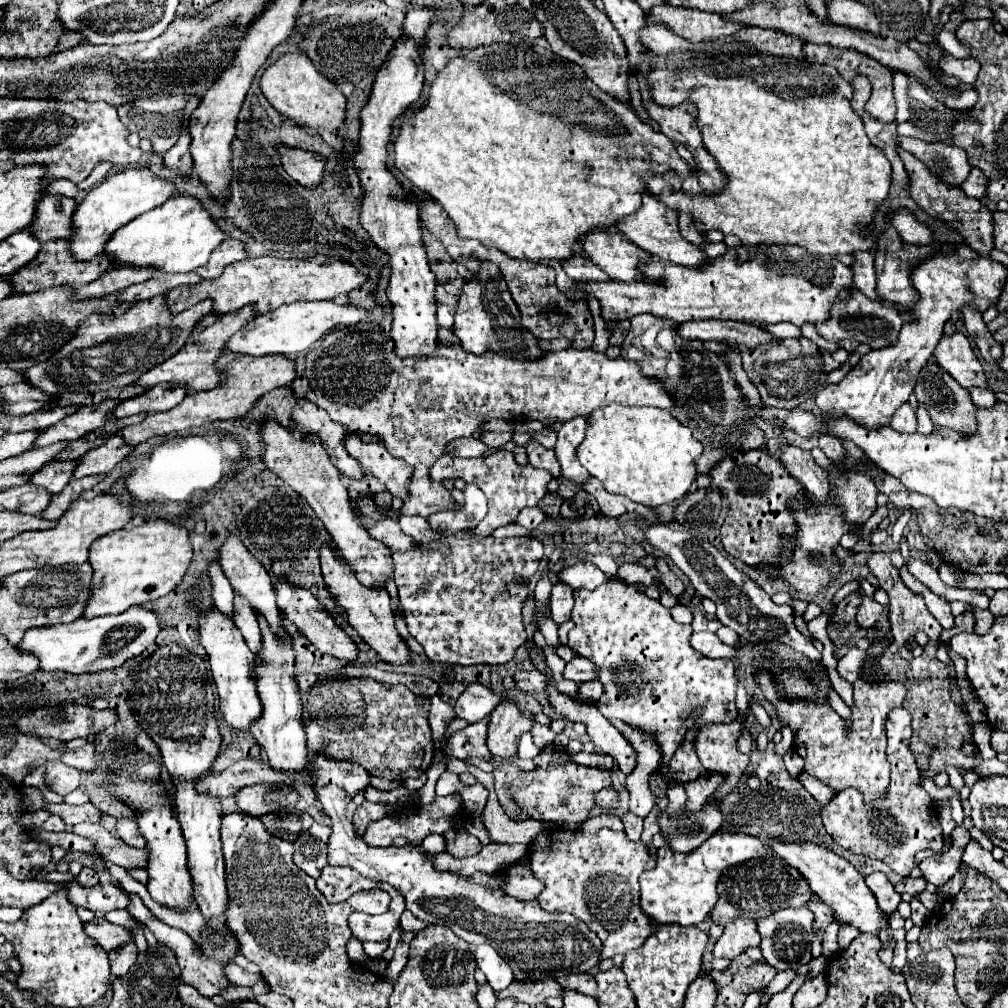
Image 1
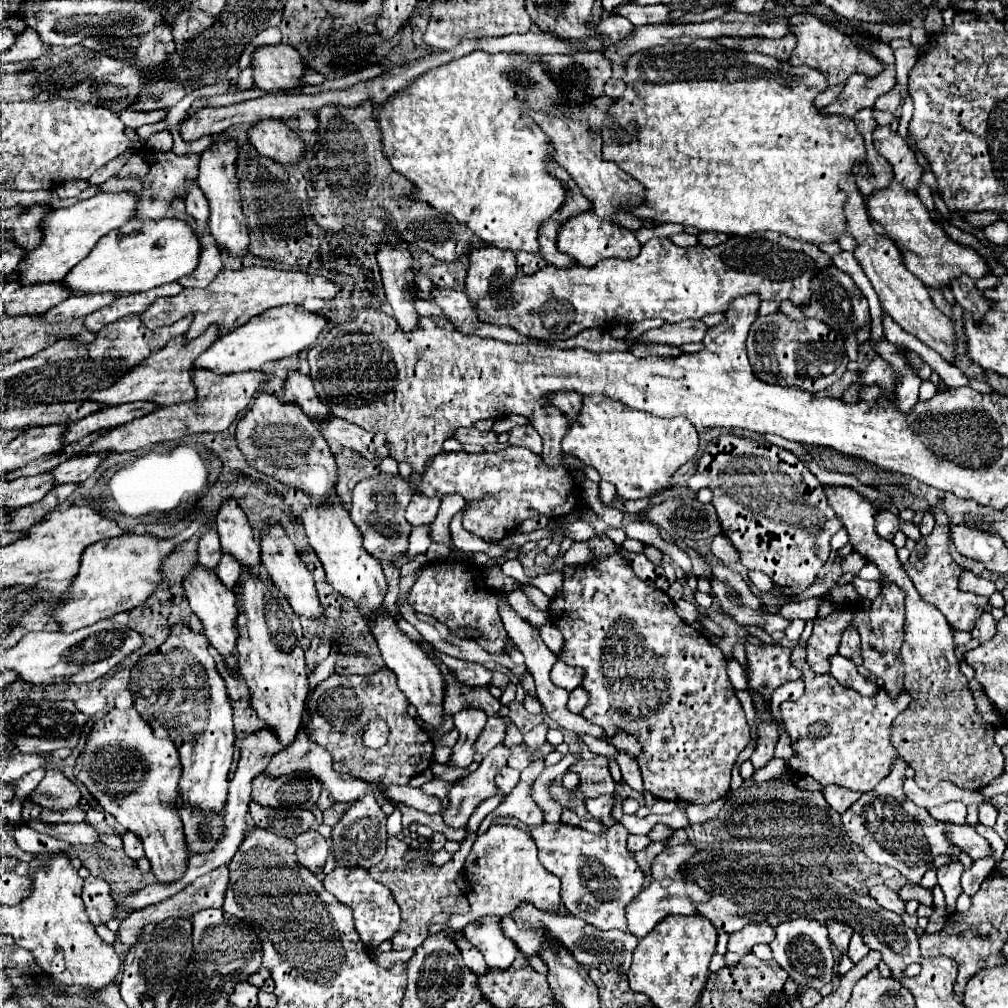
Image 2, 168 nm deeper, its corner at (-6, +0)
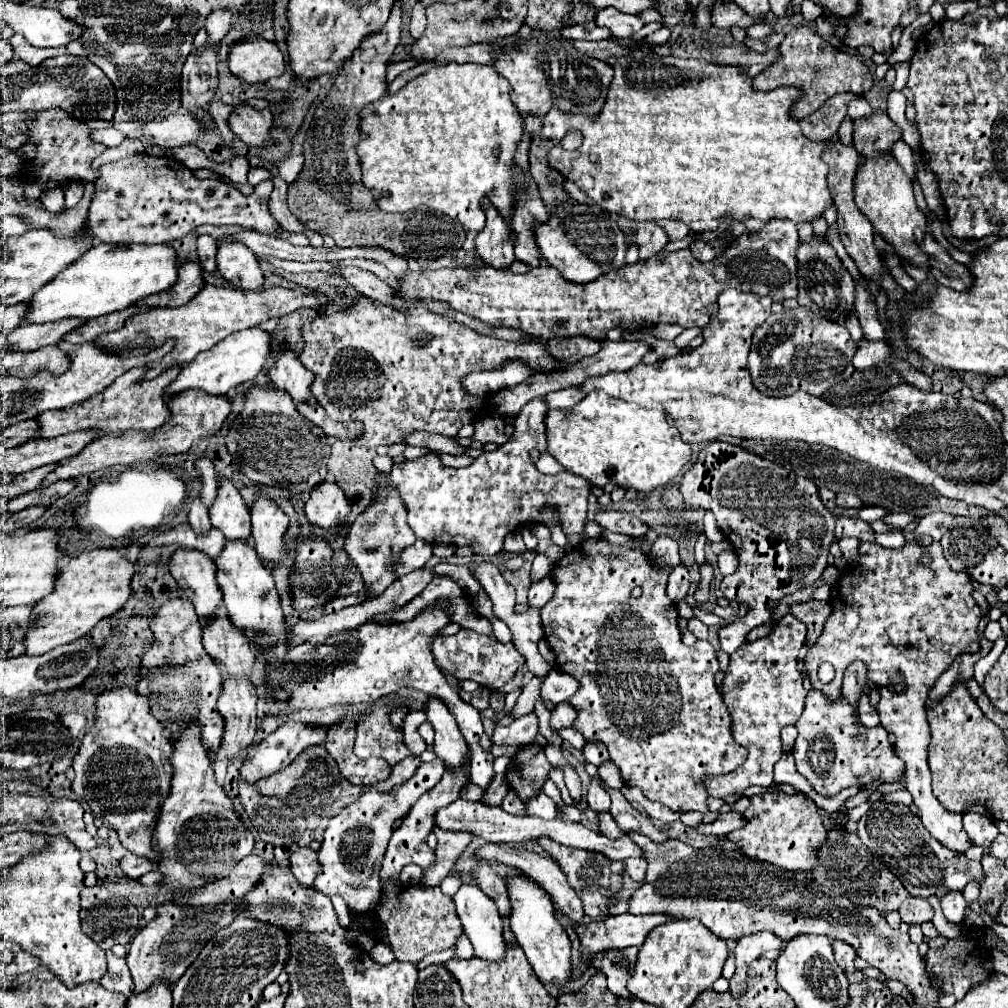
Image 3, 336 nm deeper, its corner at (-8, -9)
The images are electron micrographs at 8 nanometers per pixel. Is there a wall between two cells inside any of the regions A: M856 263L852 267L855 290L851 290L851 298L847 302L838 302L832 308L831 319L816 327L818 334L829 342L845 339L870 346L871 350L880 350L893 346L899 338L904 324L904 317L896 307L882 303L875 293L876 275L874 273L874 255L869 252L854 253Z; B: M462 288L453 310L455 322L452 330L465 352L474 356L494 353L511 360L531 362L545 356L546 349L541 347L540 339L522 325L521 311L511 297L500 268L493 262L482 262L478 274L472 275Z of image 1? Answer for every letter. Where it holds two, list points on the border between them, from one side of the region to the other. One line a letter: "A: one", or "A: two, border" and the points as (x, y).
A: two, border (855, 289), (857, 288), (868, 297), (878, 300)
B: one

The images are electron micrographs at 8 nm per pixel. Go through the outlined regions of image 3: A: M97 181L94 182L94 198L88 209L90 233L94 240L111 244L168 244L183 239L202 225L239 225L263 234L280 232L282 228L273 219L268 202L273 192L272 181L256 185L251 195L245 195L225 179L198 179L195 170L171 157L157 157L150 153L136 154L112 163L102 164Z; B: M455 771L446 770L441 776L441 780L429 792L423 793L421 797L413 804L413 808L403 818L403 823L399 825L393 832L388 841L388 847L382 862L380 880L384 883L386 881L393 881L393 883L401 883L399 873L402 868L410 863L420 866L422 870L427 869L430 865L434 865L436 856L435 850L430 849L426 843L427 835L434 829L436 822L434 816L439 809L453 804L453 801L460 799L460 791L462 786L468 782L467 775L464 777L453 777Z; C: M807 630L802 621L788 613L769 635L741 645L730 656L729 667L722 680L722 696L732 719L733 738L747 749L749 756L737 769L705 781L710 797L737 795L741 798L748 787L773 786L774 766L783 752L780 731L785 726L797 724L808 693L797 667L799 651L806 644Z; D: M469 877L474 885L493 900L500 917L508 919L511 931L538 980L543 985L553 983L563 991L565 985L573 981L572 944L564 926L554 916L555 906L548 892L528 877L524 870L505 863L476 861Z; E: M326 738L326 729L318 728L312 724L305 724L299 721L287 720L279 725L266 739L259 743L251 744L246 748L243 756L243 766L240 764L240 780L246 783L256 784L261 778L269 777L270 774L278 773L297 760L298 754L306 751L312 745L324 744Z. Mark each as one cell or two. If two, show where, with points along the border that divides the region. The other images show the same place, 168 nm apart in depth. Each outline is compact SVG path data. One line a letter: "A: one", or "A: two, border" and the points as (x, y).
A: one
B: one
C: one
D: two, border (533, 881), (522, 876), (513, 876), (508, 880), (507, 890), (511, 904), (509, 918)
E: one

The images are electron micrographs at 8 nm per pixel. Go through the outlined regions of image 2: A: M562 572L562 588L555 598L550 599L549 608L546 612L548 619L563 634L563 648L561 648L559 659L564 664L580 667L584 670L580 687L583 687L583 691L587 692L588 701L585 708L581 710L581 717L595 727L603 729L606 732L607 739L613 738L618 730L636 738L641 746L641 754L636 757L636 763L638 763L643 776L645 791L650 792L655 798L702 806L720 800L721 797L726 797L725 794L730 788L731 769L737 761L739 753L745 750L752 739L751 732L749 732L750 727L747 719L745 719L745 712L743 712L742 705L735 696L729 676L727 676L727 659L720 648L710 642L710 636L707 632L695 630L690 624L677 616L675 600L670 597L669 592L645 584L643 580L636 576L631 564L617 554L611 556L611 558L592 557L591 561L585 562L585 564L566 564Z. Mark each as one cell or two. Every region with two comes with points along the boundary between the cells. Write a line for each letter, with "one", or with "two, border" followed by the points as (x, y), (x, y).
A: one

